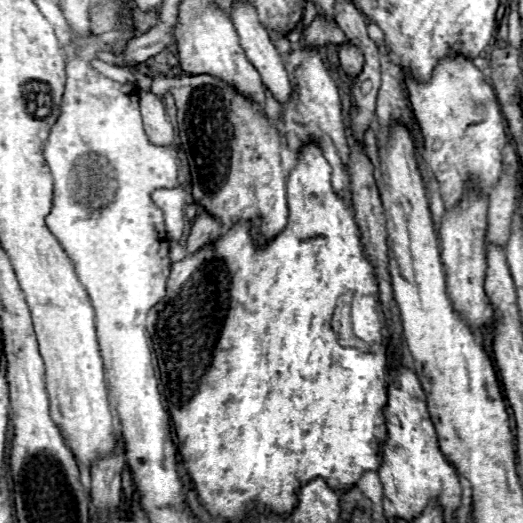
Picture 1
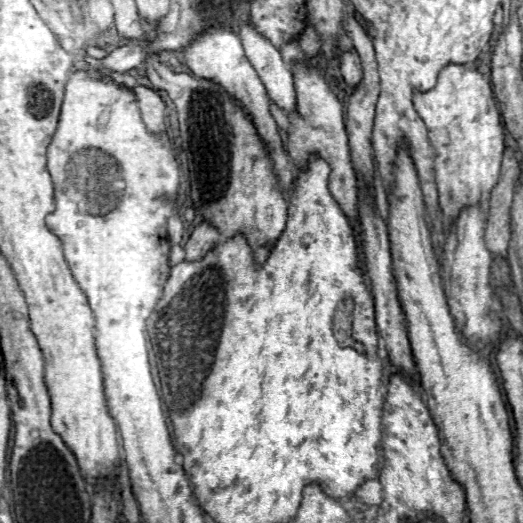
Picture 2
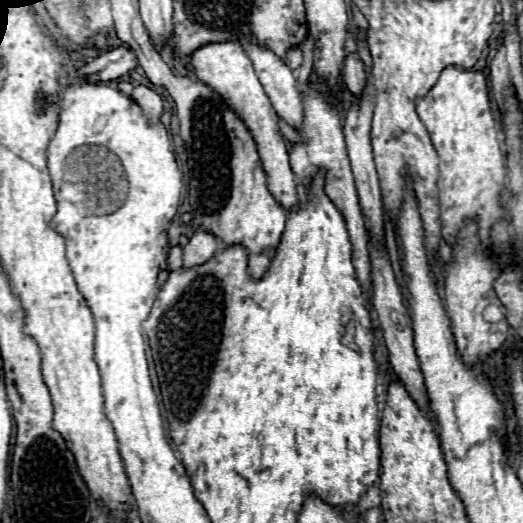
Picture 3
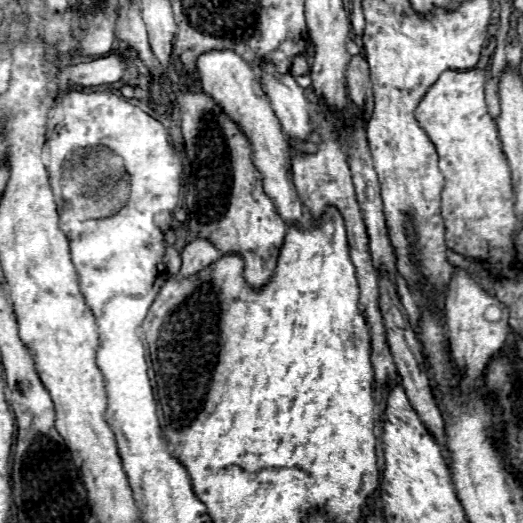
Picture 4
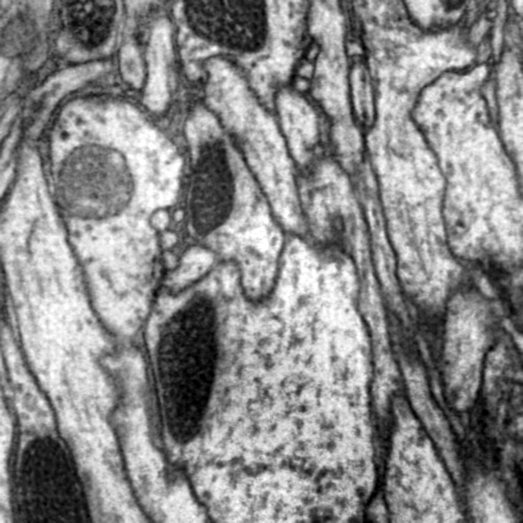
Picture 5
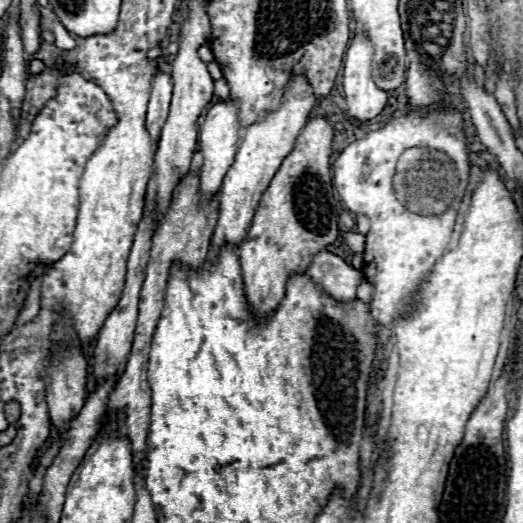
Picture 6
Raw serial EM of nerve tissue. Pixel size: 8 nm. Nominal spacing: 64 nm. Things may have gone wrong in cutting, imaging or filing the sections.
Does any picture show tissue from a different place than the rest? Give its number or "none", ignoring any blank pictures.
none

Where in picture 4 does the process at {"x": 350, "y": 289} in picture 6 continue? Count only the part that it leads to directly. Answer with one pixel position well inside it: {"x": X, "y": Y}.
{"x": 200, "y": 253}

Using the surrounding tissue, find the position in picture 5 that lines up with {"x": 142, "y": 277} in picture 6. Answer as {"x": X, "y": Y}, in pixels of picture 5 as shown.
{"x": 380, "y": 277}

